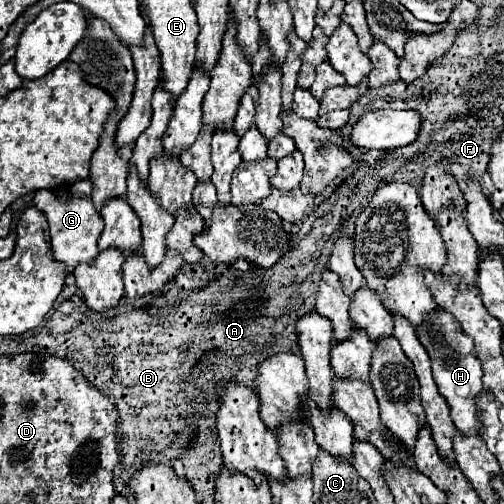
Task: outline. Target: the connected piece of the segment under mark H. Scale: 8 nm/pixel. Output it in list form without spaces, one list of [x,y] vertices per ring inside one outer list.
[[[435,311],[427,315],[423,329],[419,331],[419,341],[427,349],[431,363],[433,363],[433,377],[437,381],[437,387],[445,401],[451,407],[451,417],[457,429],[463,435],[479,435],[481,419],[477,417],[477,393],[481,393],[481,363],[473,355],[473,339],[461,333],[459,323],[447,313],[447,311]]]

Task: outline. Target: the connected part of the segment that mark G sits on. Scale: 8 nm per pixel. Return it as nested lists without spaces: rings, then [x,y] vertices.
[[[83,179],[67,187],[65,197],[57,197],[53,191],[41,189],[35,193],[33,203],[39,211],[45,213],[51,231],[51,249],[53,257],[65,263],[67,273],[71,273],[79,263],[93,263],[97,257],[97,239],[103,231],[103,219],[91,203],[91,181]]]

